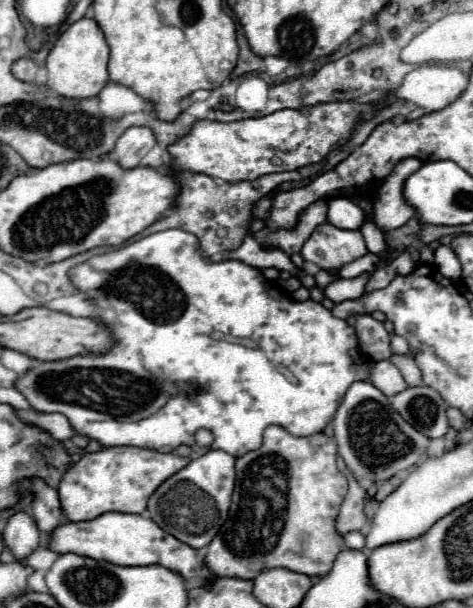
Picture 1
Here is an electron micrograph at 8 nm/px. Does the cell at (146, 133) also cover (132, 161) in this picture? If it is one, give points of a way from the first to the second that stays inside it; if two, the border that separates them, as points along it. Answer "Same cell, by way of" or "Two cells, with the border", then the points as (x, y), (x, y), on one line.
Same cell, by way of (129, 158)

